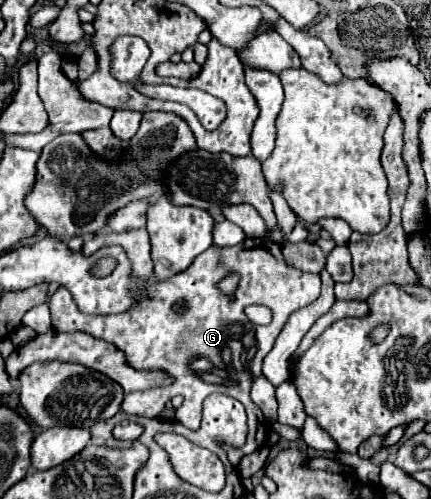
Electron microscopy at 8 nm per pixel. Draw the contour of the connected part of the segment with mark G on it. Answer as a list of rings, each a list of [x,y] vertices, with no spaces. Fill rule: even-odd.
[[[145,228],[141,230],[127,230],[127,232],[105,232],[105,234],[95,234],[93,238],[89,238],[83,244],[83,252],[85,256],[93,254],[97,248],[101,248],[103,244],[121,244],[125,248],[125,252],[129,252],[129,260],[133,262],[133,276],[141,278],[141,300],[137,302],[137,308],[133,308],[133,312],[123,312],[121,316],[85,316],[83,312],[77,312],[77,306],[73,304],[73,298],[69,296],[67,290],[57,290],[51,300],[49,300],[49,310],[51,310],[51,320],[53,320],[53,330],[57,332],[85,332],[89,336],[95,336],[99,340],[111,342],[115,344],[119,350],[125,352],[127,362],[133,368],[139,370],[153,370],[153,368],[163,368],[167,370],[175,382],[171,386],[163,386],[163,388],[151,388],[145,392],[135,392],[135,394],[127,394],[121,410],[125,410],[127,414],[141,414],[141,416],[159,416],[165,408],[165,400],[171,392],[171,396],[181,394],[185,398],[185,402],[181,404],[181,408],[175,412],[175,420],[181,422],[183,426],[191,428],[191,430],[199,430],[201,424],[201,408],[203,408],[203,400],[211,394],[211,392],[221,392],[227,394],[231,398],[241,400],[241,404],[245,404],[247,414],[247,424],[249,424],[249,432],[247,432],[247,442],[241,448],[225,448],[229,460],[233,466],[239,464],[239,460],[245,454],[255,452],[257,448],[261,448],[267,440],[269,434],[269,426],[267,420],[261,412],[261,408],[257,404],[253,404],[249,392],[251,392],[251,382],[255,378],[261,376],[261,362],[267,354],[267,350],[273,348],[275,338],[279,336],[279,332],[283,330],[283,324],[287,322],[287,318],[303,308],[305,304],[311,304],[315,298],[318,298],[321,290],[321,278],[319,274],[309,274],[303,270],[297,270],[293,266],[289,266],[281,254],[281,246],[275,244],[269,238],[247,238],[241,244],[233,246],[233,248],[221,248],[221,252],[217,252],[217,248],[209,248],[203,254],[199,254],[195,258],[195,262],[181,274],[173,276],[173,280],[167,280],[165,284],[157,284],[153,280],[153,262],[151,262],[151,242],[149,242],[149,232]],[[229,274],[239,274],[239,284],[237,290],[233,292],[233,300],[229,300],[227,294],[223,294],[217,288],[217,282],[223,280]],[[249,304],[265,304],[267,308],[271,308],[273,312],[273,322],[269,326],[257,326],[253,322],[247,320],[243,308]]]

